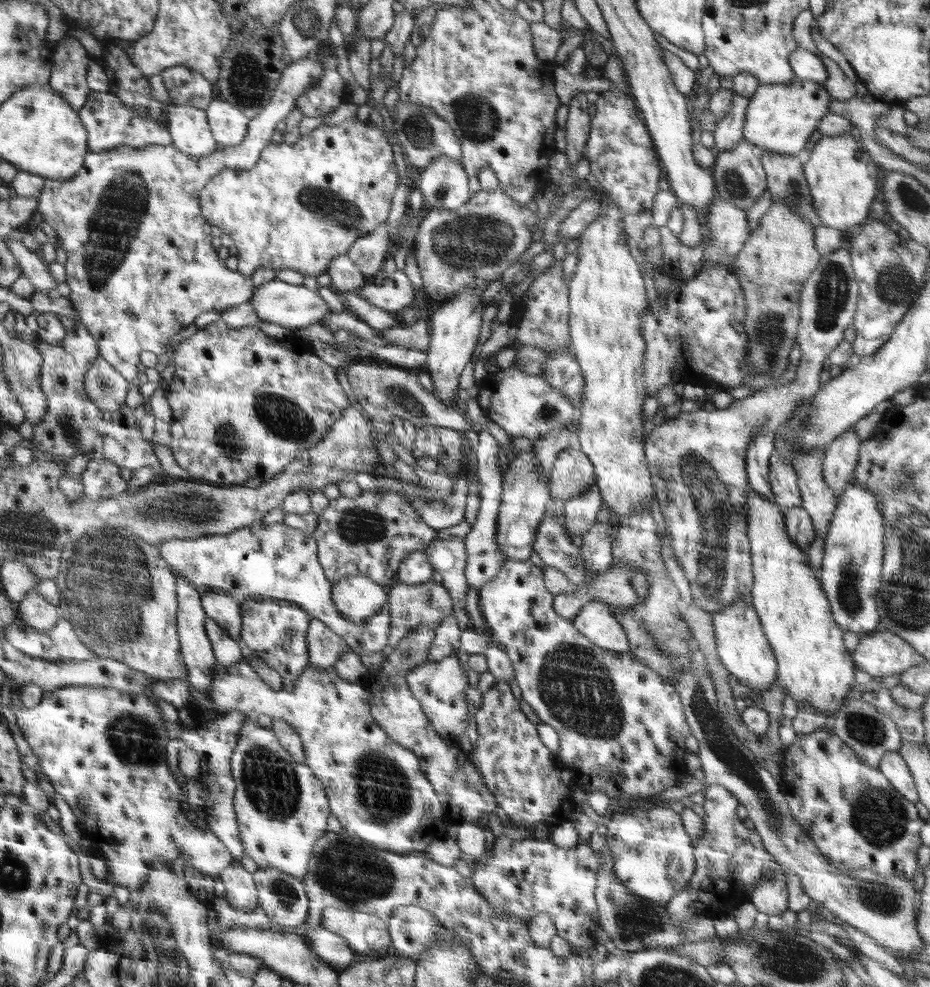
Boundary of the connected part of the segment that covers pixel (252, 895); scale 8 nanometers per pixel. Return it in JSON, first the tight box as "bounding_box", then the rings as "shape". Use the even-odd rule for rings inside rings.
{"bounding_box":[219,860,259,912],"shape":[[[240,860],[227,866],[219,878],[226,890],[224,900],[236,912],[254,912],[259,907],[253,874],[242,867]]]}

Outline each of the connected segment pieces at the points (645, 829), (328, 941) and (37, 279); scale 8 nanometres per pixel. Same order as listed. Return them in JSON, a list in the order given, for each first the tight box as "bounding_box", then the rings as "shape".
[{"bounding_box":[606,807,695,907],"shape":[[[670,807],[614,811],[607,827],[606,843],[612,853],[613,873],[616,878],[619,878],[632,894],[636,894],[639,898],[643,897],[656,906],[665,907],[670,902],[670,897],[684,888],[695,869],[693,840],[684,829],[682,816],[676,814]]]},{"bounding_box":[307,929,353,971],"shape":[[[314,929],[307,934],[307,942],[311,951],[336,970],[343,971],[352,966],[353,950],[347,945],[346,939],[329,930]]]},{"bounding_box":[3,236,58,292],"shape":[[[5,236],[3,241],[10,249],[10,252],[17,258],[20,268],[30,280],[36,292],[50,292],[57,290],[58,284],[50,275],[47,263],[40,257],[39,252],[28,250],[22,241]]]}]

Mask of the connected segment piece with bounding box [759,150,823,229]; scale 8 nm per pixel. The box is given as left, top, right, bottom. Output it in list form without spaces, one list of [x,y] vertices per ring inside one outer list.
[[[760,150],[761,163],[767,174],[767,190],[771,200],[784,200],[795,214],[803,216],[812,226],[822,226],[813,205],[813,198],[804,176],[803,164],[797,155]]]

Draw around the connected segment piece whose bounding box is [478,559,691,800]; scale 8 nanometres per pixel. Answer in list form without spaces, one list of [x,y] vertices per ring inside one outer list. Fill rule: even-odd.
[[[510,559],[504,561],[501,566],[500,572],[492,580],[486,581],[484,586],[481,586],[478,590],[479,608],[485,627],[488,629],[489,635],[499,642],[509,656],[523,699],[534,709],[542,723],[549,724],[558,733],[561,762],[567,770],[570,770],[572,777],[574,777],[578,786],[584,790],[584,793],[588,795],[594,792],[604,792],[604,796],[608,796],[609,800],[650,799],[658,796],[666,789],[678,786],[683,778],[690,776],[690,772],[687,770],[686,738],[690,736],[691,730],[684,714],[683,704],[680,704],[681,698],[675,688],[672,688],[672,684],[664,684],[665,681],[658,678],[659,674],[654,674],[650,668],[646,668],[645,664],[640,664],[638,657],[634,656],[632,652],[628,655],[625,651],[614,652],[600,648],[590,642],[583,634],[580,634],[572,624],[572,620],[558,616],[558,613],[553,609],[555,596],[546,589],[543,572],[530,559]]]

